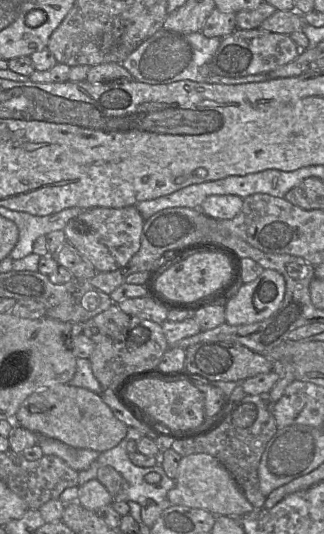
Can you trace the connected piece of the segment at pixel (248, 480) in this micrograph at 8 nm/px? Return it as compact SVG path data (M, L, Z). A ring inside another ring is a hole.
M269 392L246 395L237 402L228 403L221 424L210 434L189 440L173 441L168 446L181 457L198 453L213 456L232 475L251 505L254 508L264 508L266 497L260 491L258 467L267 443L278 430L273 415L274 404Z

